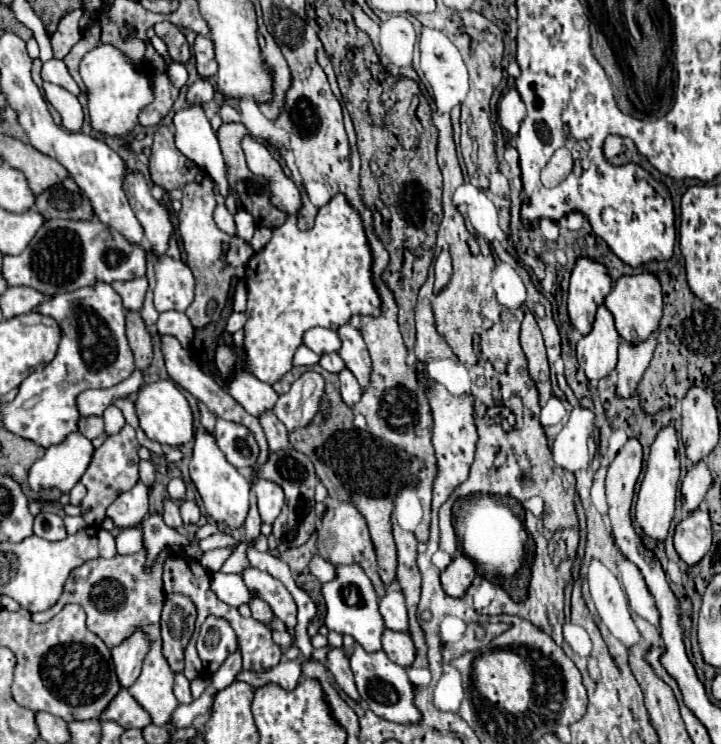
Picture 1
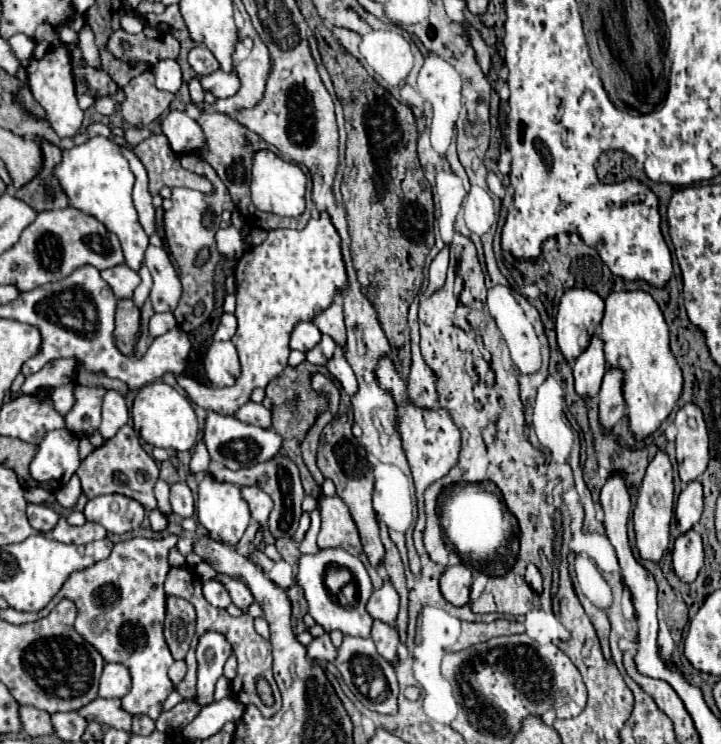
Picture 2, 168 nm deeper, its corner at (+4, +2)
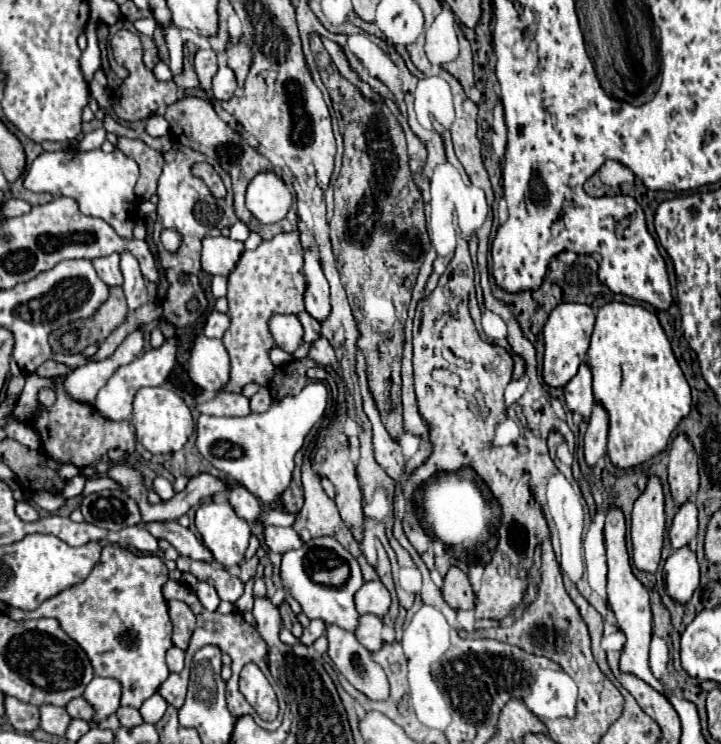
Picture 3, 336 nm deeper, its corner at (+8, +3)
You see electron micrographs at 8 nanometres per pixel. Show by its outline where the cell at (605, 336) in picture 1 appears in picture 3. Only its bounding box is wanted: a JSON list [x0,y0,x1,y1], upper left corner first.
[564,364,594,422]

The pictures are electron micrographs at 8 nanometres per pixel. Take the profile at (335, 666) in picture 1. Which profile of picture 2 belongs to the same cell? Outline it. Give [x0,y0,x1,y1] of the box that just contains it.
[308,633,336,661]

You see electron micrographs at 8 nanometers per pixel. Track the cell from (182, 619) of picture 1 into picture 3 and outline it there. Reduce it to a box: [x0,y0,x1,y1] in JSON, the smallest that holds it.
[168,600,196,650]

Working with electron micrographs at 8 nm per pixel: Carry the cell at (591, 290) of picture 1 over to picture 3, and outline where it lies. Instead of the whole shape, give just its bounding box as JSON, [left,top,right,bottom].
[542,304,594,388]

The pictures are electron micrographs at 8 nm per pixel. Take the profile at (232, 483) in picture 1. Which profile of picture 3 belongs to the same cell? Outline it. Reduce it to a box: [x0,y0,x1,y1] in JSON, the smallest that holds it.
[196,502,250,568]

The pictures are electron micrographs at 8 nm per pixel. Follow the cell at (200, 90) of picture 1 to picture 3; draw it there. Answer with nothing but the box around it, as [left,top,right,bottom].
[212,66,236,100]

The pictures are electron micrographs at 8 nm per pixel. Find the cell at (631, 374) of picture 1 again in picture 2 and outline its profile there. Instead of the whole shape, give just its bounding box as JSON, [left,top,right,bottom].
[598,369,624,429]

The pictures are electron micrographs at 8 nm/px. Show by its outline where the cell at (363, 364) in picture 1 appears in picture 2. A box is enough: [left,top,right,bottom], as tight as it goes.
[312,297,344,351]

